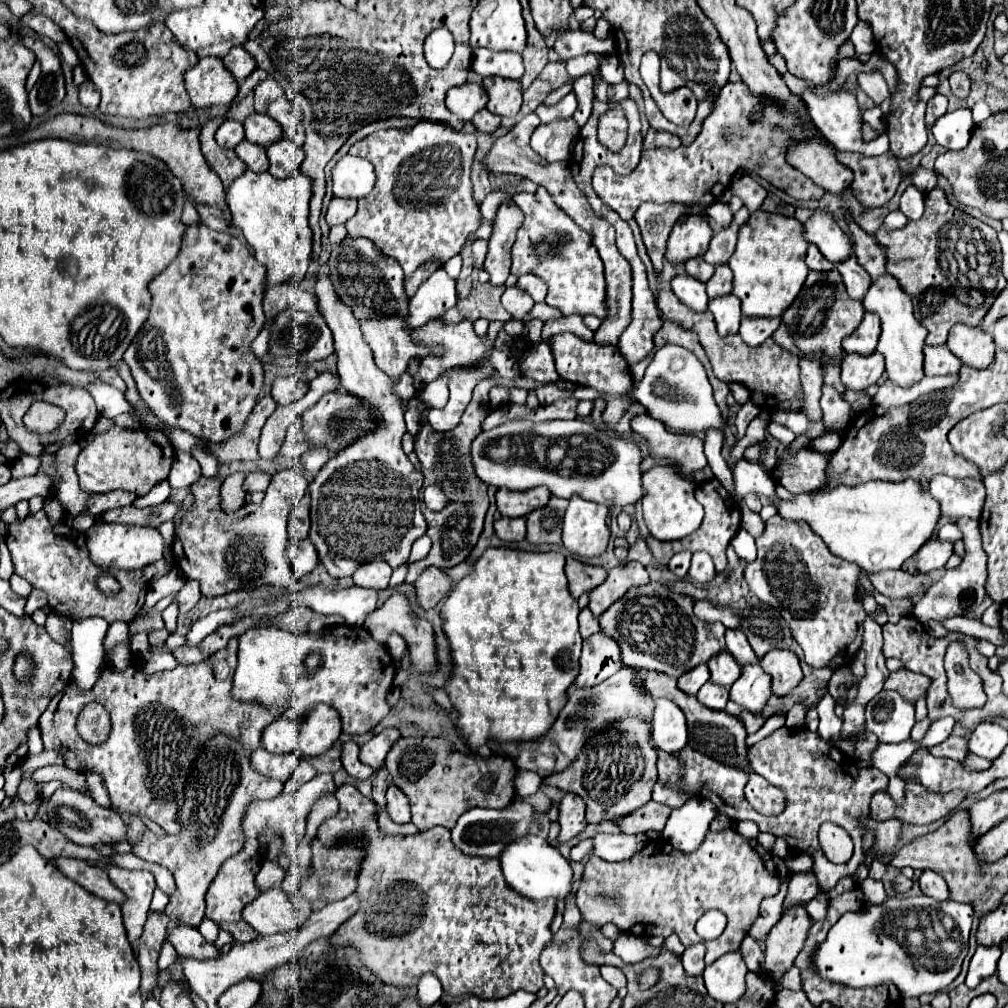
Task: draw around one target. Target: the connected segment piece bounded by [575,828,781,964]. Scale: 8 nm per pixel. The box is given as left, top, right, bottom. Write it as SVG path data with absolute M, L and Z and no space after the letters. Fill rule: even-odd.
M727 828L709 832L699 850L691 852L691 858L681 850L671 850L667 854L657 852L653 856L637 852L631 860L621 862L607 862L599 856L591 856L585 864L575 904L589 924L603 926L613 922L619 930L627 932L633 924L641 922L661 928L663 936L677 934L687 948L703 942L707 948L705 960L711 964L719 956L737 950L741 938L759 916L761 900L775 896L779 886L781 880L769 860L765 864L765 858L755 846L751 846L739 832ZM599 890L605 890L607 898L599 898ZM711 908L725 912L729 922L719 940L705 942L697 936L695 922Z

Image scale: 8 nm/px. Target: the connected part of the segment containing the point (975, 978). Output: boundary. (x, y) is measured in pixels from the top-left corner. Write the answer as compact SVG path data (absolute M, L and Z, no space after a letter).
M977 946L971 962L969 962L969 972L967 972L967 980L965 984L969 988L979 986L979 982L983 978L989 978L995 974L997 970L997 960L1001 956L1001 948L999 946Z

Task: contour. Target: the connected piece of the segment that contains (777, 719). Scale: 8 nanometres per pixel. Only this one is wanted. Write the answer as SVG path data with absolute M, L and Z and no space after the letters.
M773 714L773 716L769 716L769 718L765 720L765 724L763 724L755 734L749 734L749 738L747 738L749 746L753 746L755 742L763 740L765 736L769 736L771 732L775 732L777 728L783 728L783 726L785 726L785 716L783 716L783 714Z

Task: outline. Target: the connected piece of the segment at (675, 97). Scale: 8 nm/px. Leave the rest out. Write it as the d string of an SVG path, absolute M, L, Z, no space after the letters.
M653 54L653 60L641 60L641 78L645 86L649 88L653 100L657 102L663 116L677 124L677 126L689 126L693 122L695 110L697 110L697 98L689 88L677 88L673 92L663 92L659 86L659 58Z

